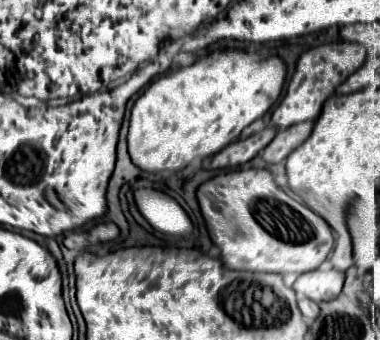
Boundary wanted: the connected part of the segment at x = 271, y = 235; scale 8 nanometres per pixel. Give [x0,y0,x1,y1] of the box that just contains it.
[196,169,334,275]

